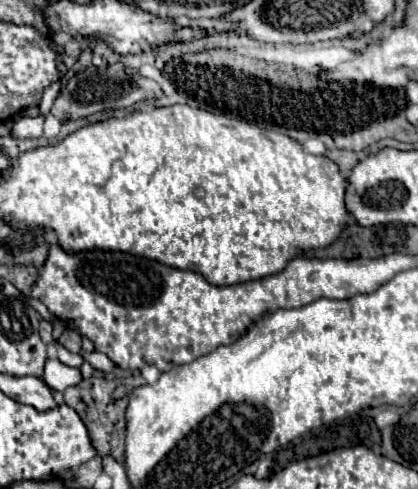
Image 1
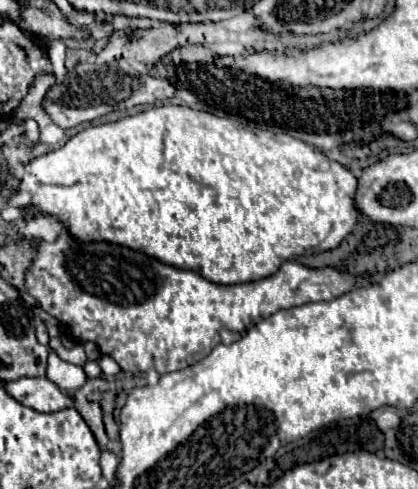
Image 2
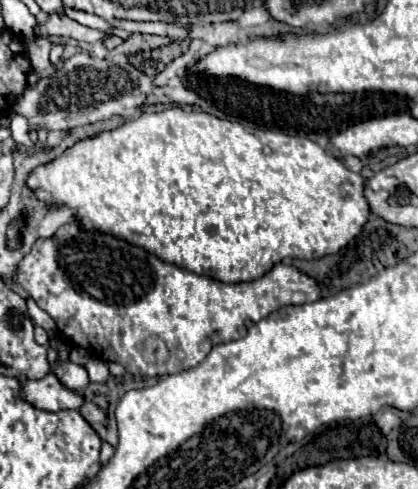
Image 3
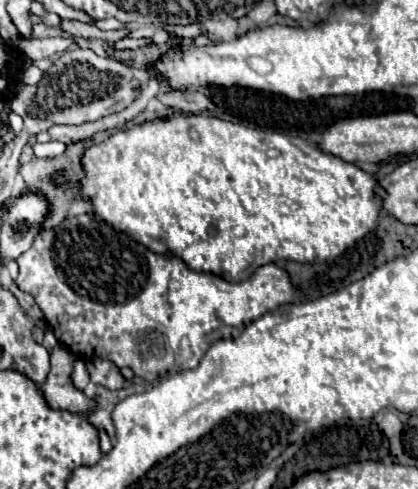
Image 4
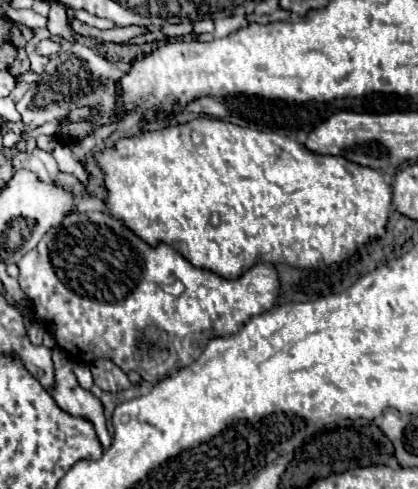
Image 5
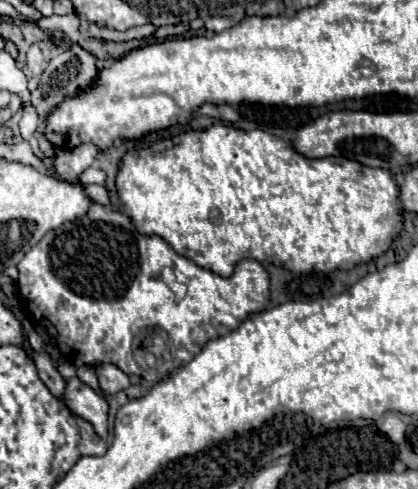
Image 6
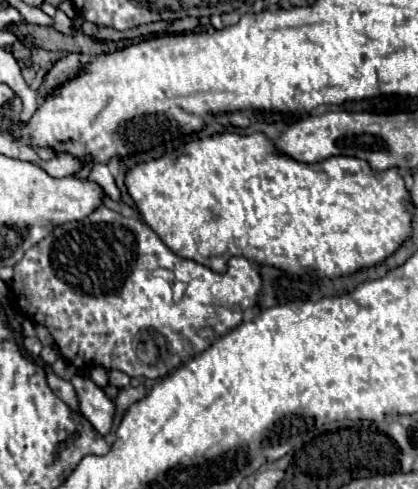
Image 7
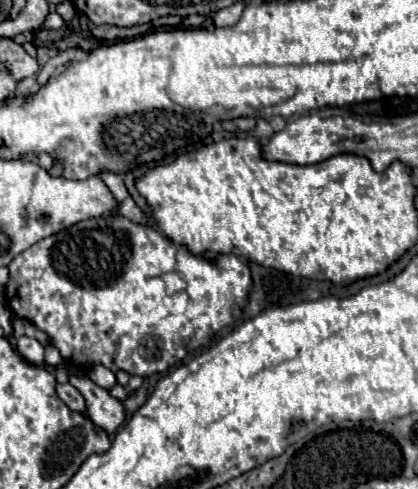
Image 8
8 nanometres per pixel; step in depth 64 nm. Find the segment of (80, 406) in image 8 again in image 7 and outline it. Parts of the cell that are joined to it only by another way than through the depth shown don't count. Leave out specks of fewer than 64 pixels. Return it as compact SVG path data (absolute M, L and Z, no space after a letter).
M46 368L48 370L48 384L50 384L50 388L52 388L52 392L60 398L60 400L64 400L72 410L78 410L78 396L76 396L76 390L74 390L74 386L70 384L70 382L66 382L66 380L62 380L62 378L58 378L50 368Z

